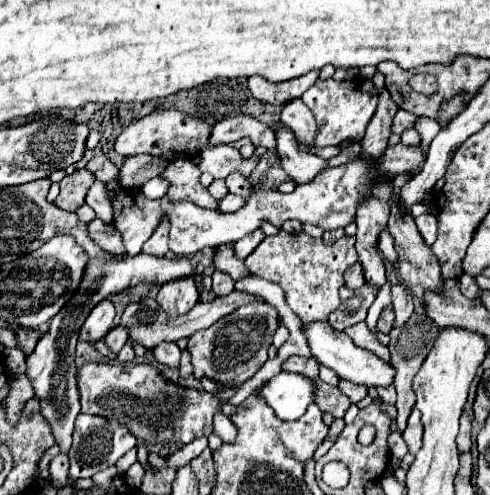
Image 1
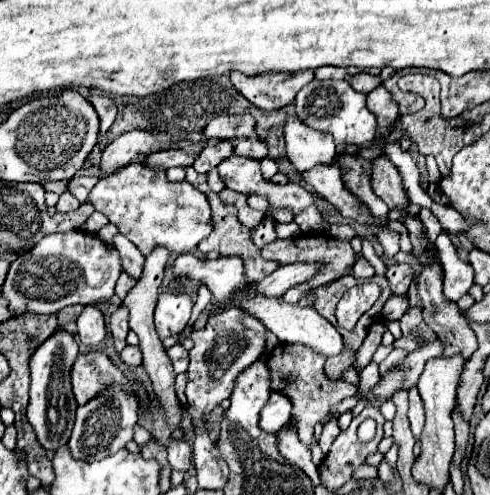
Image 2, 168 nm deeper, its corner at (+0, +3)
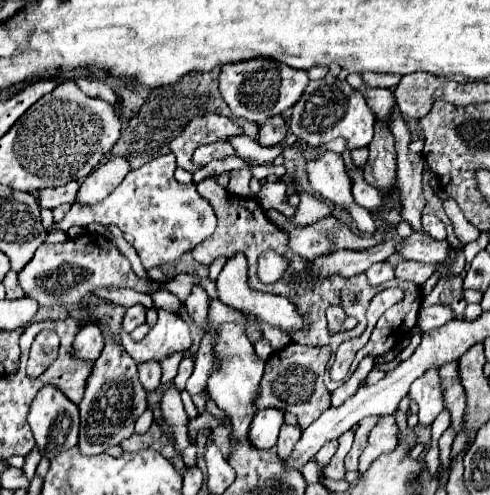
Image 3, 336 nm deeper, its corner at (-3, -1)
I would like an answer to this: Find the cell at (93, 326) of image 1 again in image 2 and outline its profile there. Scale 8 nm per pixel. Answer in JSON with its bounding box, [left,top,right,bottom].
[77,304,105,346]

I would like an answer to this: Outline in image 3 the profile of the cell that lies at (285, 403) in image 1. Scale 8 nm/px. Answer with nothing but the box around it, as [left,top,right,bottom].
[248,408,284,450]

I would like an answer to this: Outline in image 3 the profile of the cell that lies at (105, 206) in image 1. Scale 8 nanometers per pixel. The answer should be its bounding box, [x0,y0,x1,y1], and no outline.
[38,182,78,208]

